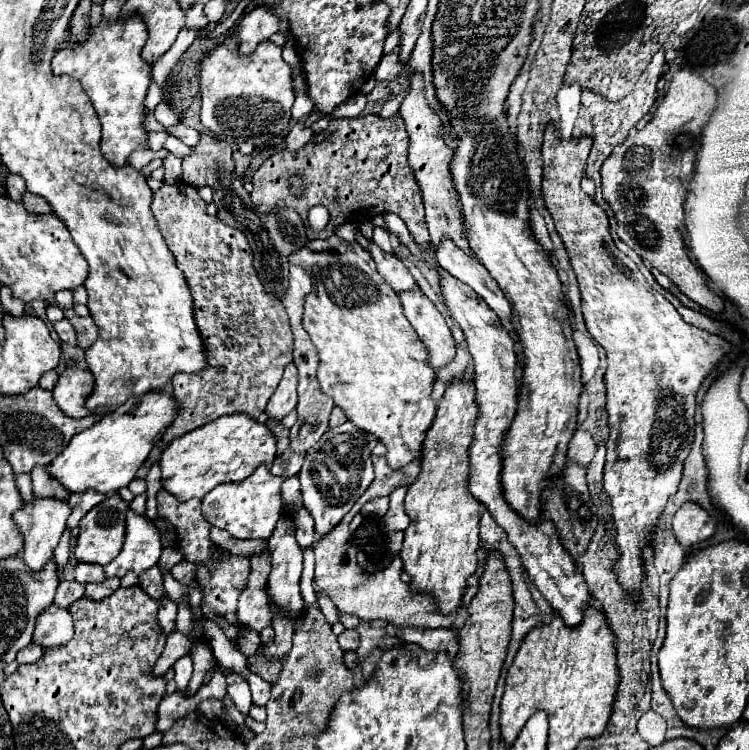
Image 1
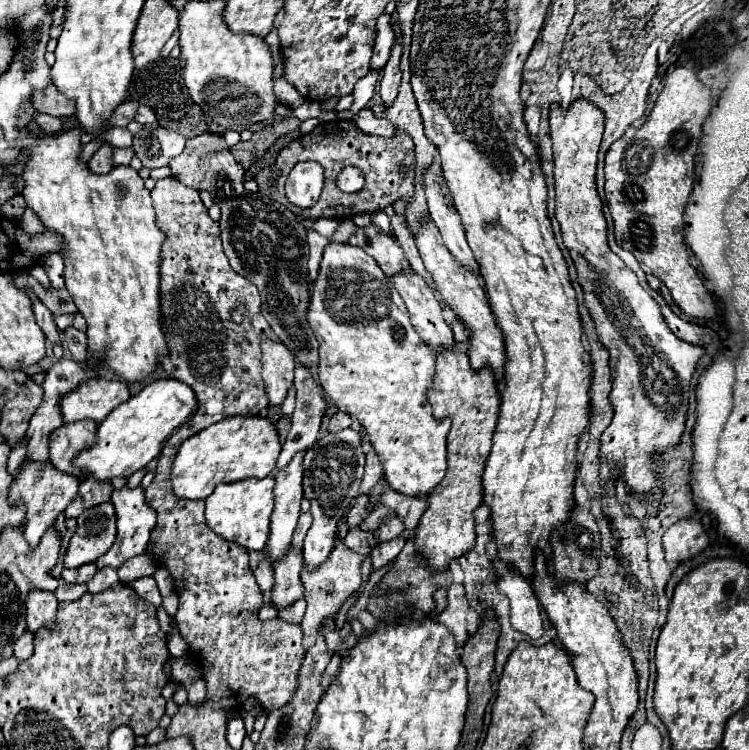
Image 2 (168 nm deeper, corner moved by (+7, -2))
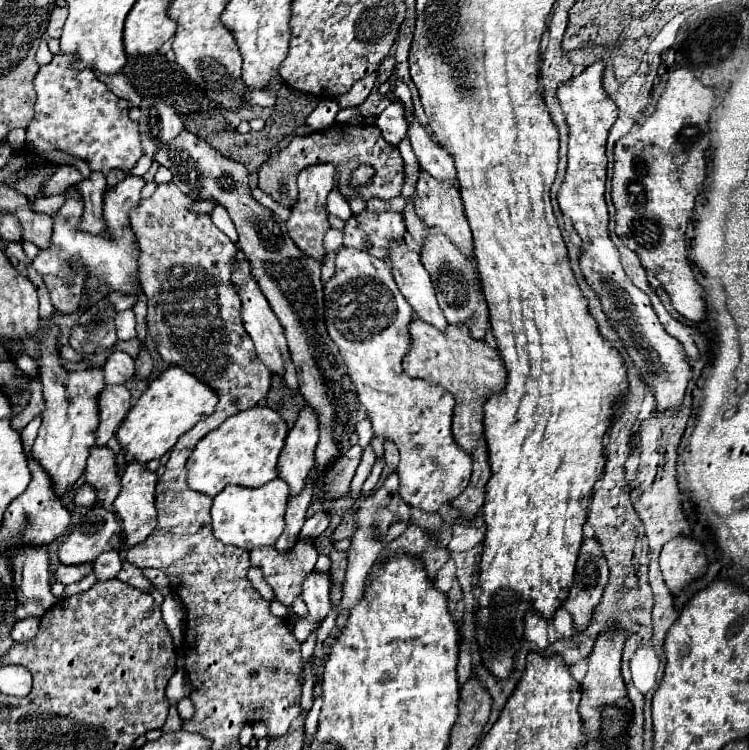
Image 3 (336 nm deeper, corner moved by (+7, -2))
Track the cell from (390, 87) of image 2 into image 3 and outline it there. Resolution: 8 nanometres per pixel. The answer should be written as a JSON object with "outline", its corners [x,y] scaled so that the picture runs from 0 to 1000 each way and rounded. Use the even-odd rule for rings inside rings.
{"outline":[[[521,133],[518,144],[502,157],[502,168],[507,171],[510,181],[518,184],[518,189],[523,189],[523,195],[529,195],[537,181],[542,179],[542,157],[539,157],[539,147],[537,147],[537,136]]]}

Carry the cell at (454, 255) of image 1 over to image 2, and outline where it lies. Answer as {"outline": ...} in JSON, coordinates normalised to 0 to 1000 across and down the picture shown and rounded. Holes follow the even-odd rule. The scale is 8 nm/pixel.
{"outline":[[[571,221],[566,227],[566,253],[574,288],[587,304],[593,325],[609,341],[611,349],[617,349],[619,355],[625,355],[630,363],[638,365],[638,349],[633,347],[633,339],[622,323],[622,307],[617,301],[617,293],[611,291],[611,280],[606,275],[603,259],[595,248],[595,237],[587,224]]]}

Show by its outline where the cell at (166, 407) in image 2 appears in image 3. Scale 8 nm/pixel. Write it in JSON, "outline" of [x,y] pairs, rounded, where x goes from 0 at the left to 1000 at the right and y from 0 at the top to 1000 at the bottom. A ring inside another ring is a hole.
{"outline":[[[238,488],[224,491],[208,507],[200,509],[200,515],[192,520],[192,525],[174,544],[174,549],[152,576],[152,584],[166,600],[166,613],[168,616],[182,613],[195,619],[206,611],[216,611],[232,595],[238,581],[254,573],[254,568],[259,568],[264,560],[280,555],[288,539],[291,531],[286,520],[275,517],[256,499],[248,499]]]}

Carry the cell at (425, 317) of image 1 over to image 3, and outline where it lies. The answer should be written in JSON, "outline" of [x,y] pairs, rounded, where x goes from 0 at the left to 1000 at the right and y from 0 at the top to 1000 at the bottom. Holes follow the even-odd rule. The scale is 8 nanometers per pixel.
{"outline":[[[537,320],[531,325],[523,325],[518,347],[523,355],[529,381],[537,389],[537,395],[545,400],[555,421],[585,440],[595,440],[598,429],[582,403],[574,365],[566,360],[561,341],[545,333],[542,323]]]}

